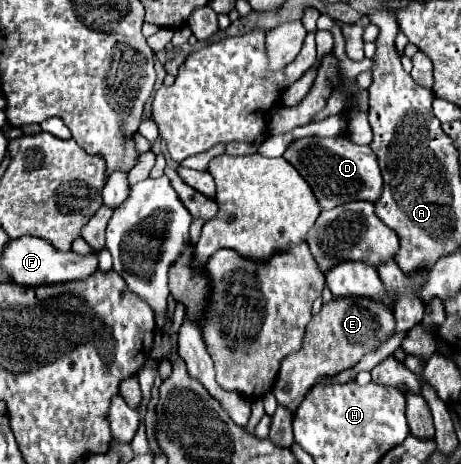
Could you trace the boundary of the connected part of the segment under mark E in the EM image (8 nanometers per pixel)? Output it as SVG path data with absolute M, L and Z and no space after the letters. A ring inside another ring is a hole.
M333 299L323 305L323 309L313 315L311 323L307 325L303 349L287 357L277 373L275 385L271 393L277 399L277 405L285 407L287 411L295 413L297 405L305 399L305 393L317 385L321 377L337 375L345 369L351 369L365 353L377 349L385 343L393 333L393 311L385 309L367 299Z

